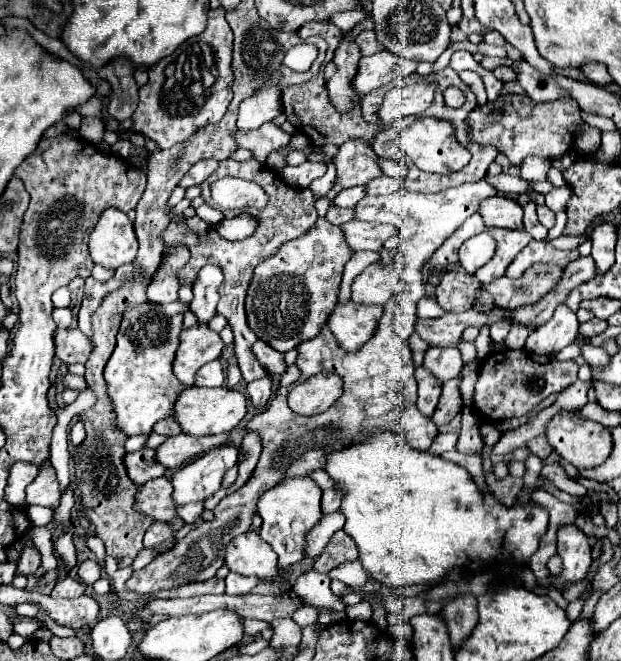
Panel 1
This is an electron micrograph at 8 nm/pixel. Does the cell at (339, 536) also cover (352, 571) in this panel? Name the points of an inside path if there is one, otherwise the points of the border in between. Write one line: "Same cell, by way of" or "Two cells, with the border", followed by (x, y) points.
Two cells, with the border (328, 574), (331, 572), (331, 570), (334, 570), (335, 568), (337, 568), (337, 566), (343, 565), (344, 563), (350, 561), (360, 561)

